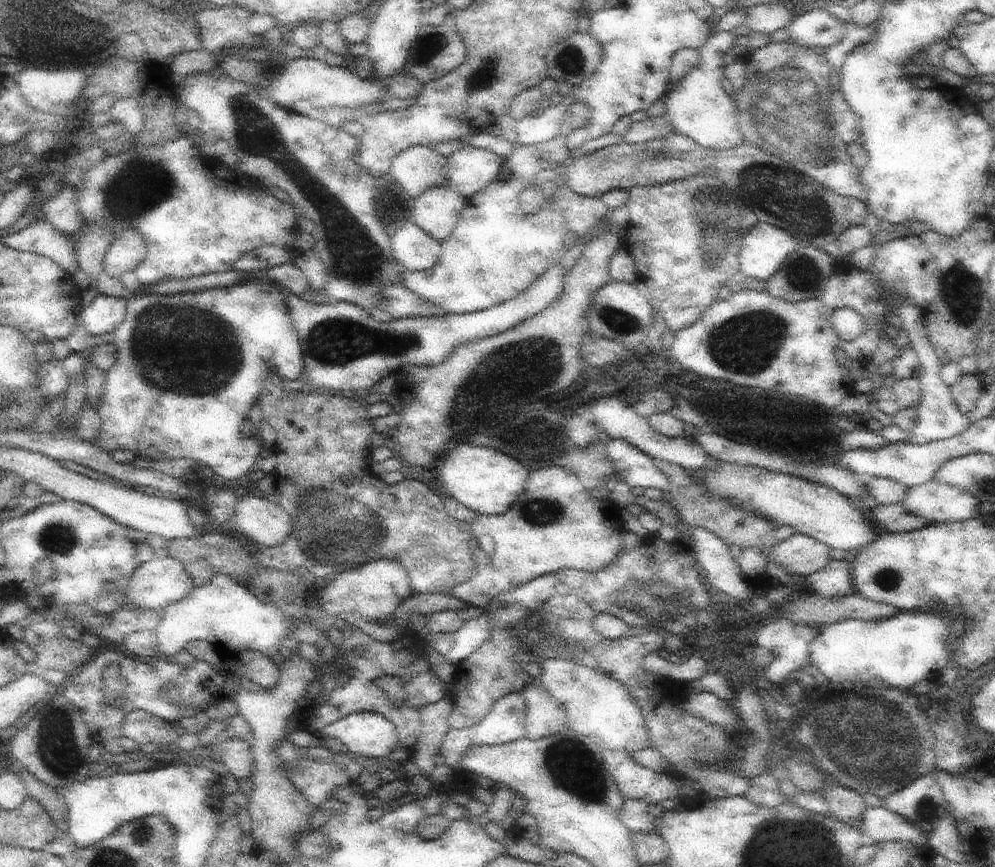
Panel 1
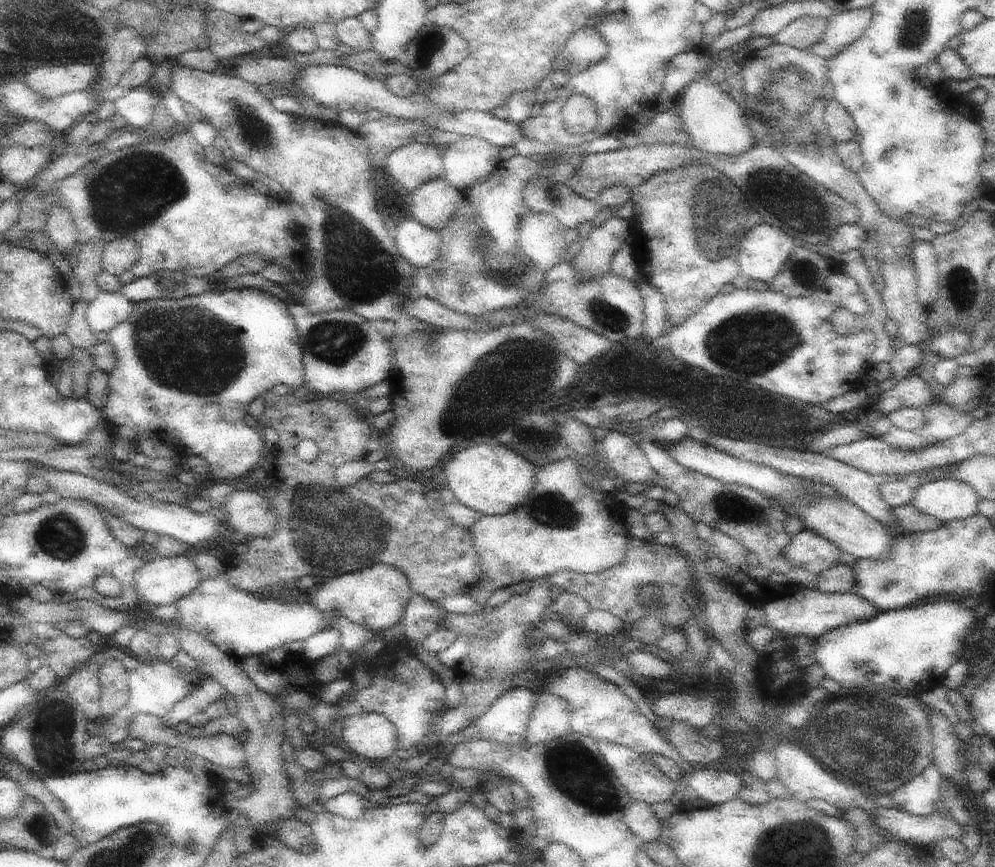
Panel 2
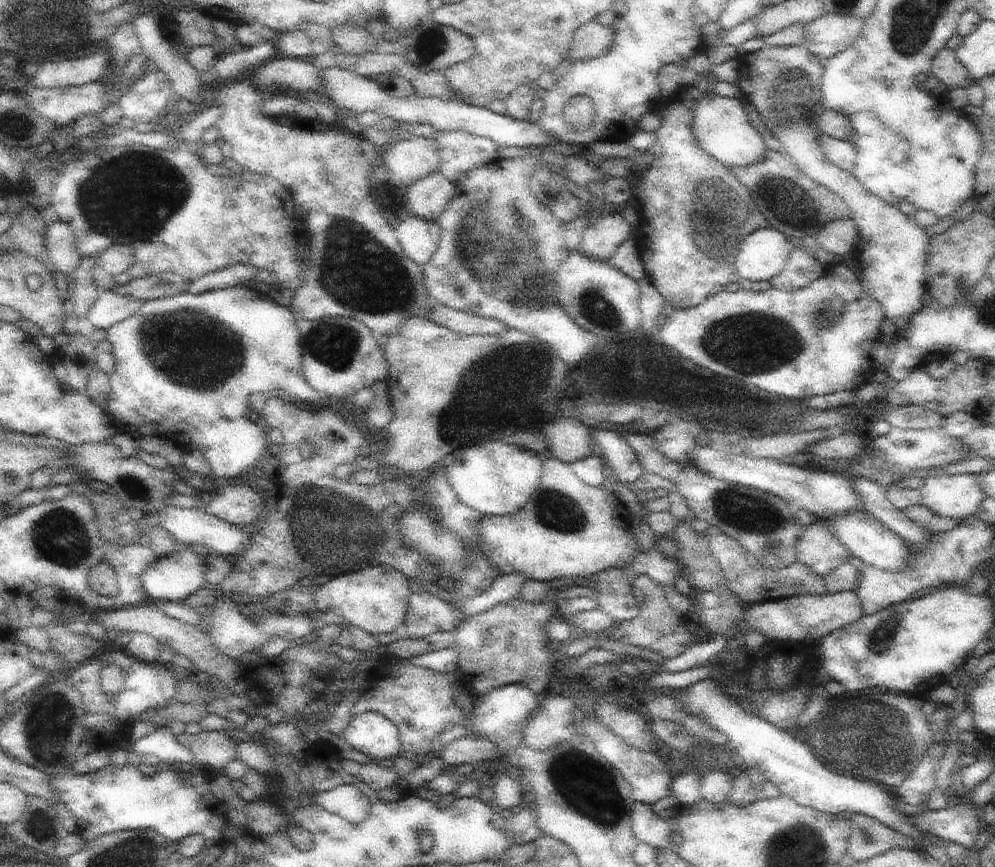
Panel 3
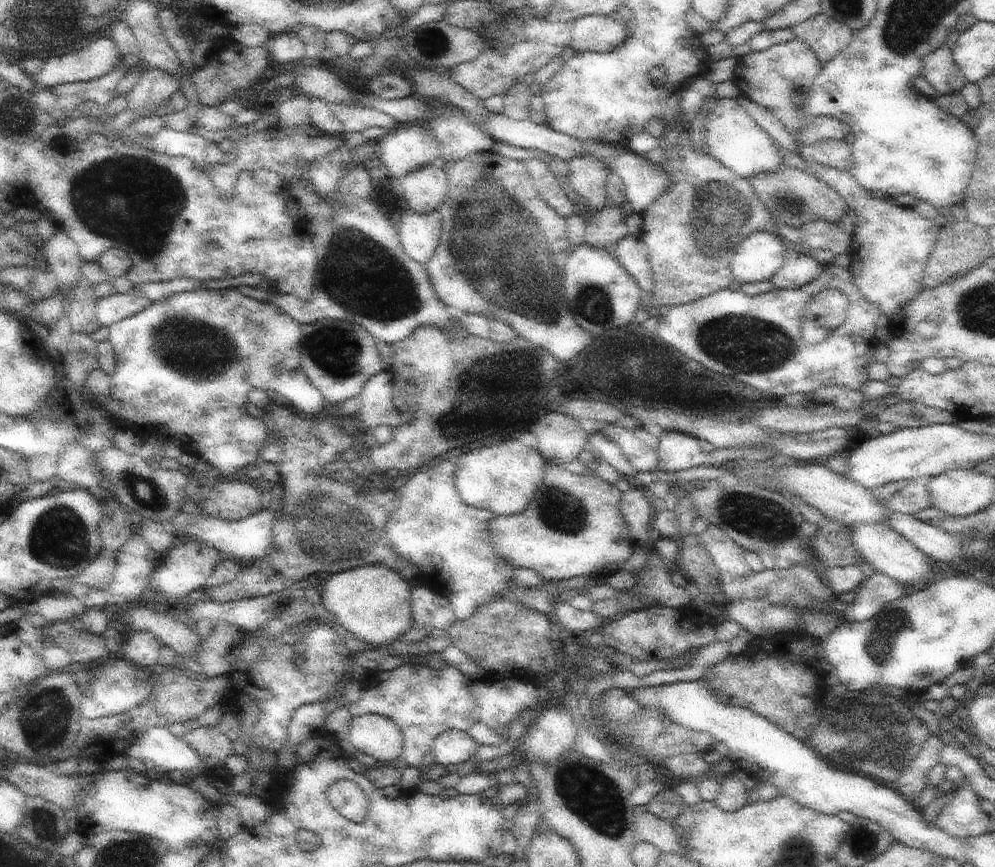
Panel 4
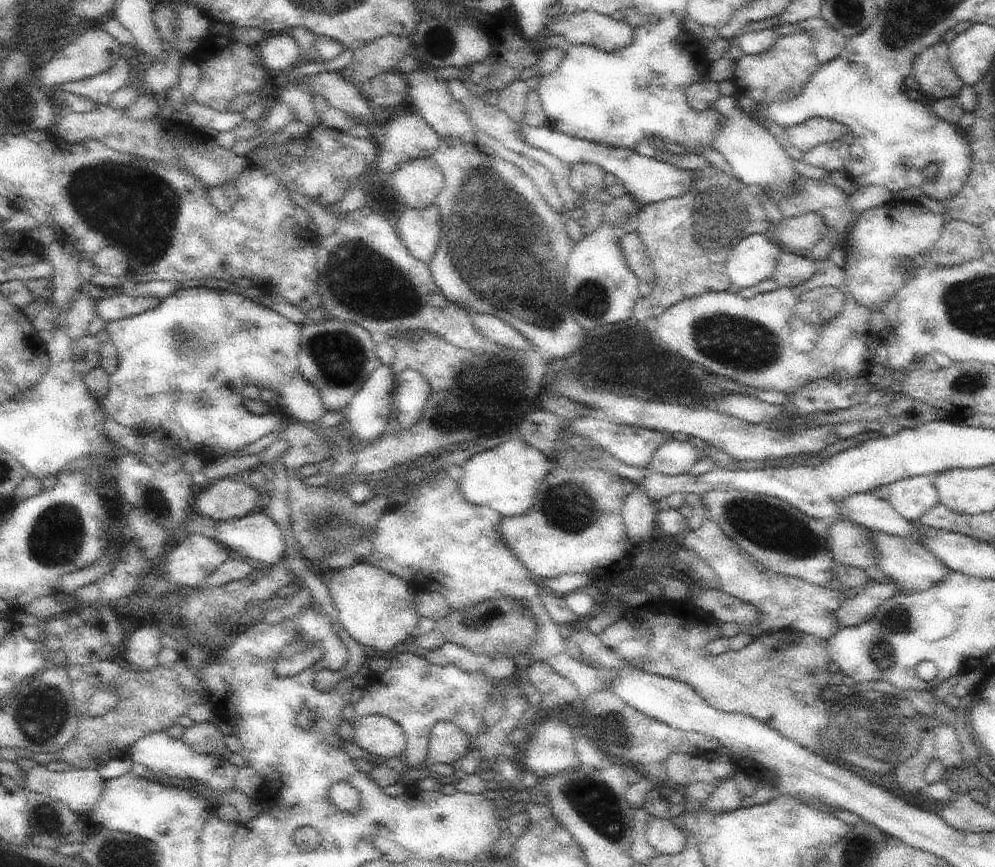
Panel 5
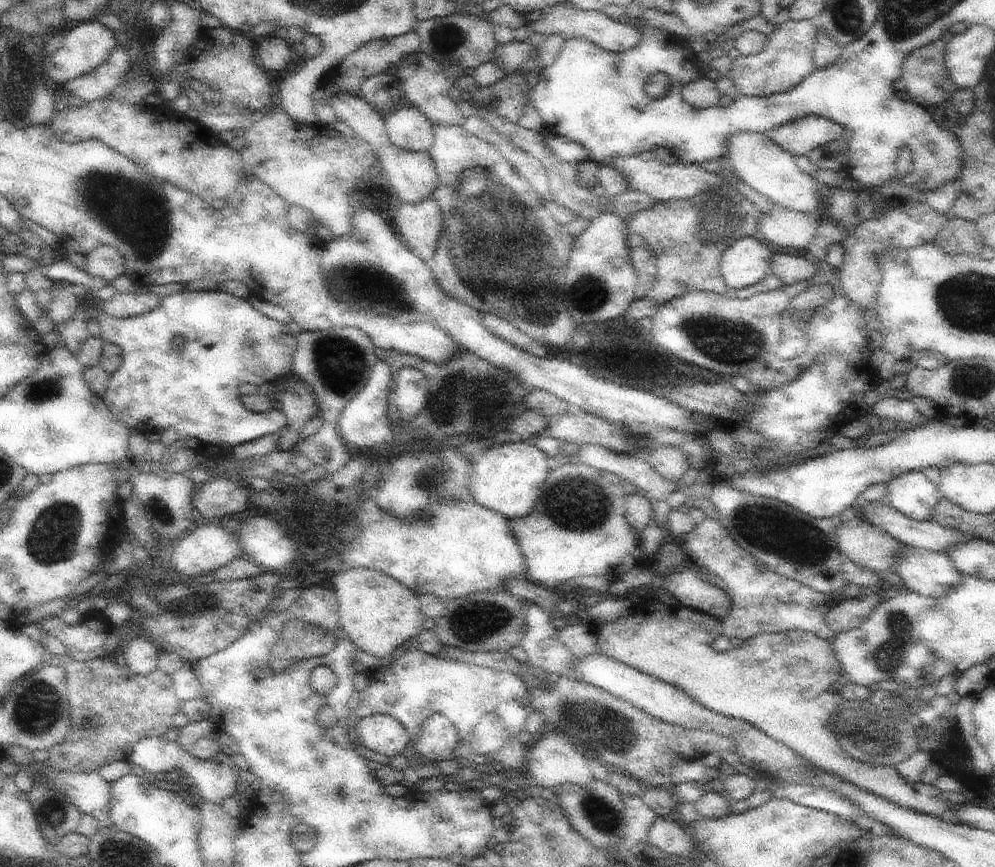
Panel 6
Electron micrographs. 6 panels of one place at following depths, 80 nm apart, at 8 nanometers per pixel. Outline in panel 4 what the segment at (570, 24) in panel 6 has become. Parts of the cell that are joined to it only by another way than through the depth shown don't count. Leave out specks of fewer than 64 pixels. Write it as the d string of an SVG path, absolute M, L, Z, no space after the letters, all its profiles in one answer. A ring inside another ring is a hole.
M584 15L571 30L571 47L576 53L610 53L625 41L626 35L626 22L616 16Z

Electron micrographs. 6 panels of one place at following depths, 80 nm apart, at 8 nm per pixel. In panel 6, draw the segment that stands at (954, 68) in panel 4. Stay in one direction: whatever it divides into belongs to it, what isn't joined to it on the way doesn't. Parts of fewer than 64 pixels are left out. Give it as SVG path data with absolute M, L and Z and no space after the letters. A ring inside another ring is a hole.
M938 39L921 49L914 50L906 58L902 67L903 73L901 78L905 80L905 90L903 97L912 100L918 104L924 105L928 109L934 109L938 104L946 100L951 100L953 94L959 89L948 72L945 61L945 43Z

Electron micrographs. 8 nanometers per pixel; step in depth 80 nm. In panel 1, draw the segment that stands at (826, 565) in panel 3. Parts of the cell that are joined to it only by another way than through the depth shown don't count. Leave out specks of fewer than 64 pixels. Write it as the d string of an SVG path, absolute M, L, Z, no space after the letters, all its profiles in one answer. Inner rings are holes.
M795 532L787 541L773 546L769 556L788 572L809 577L830 562L830 551L823 542Z

